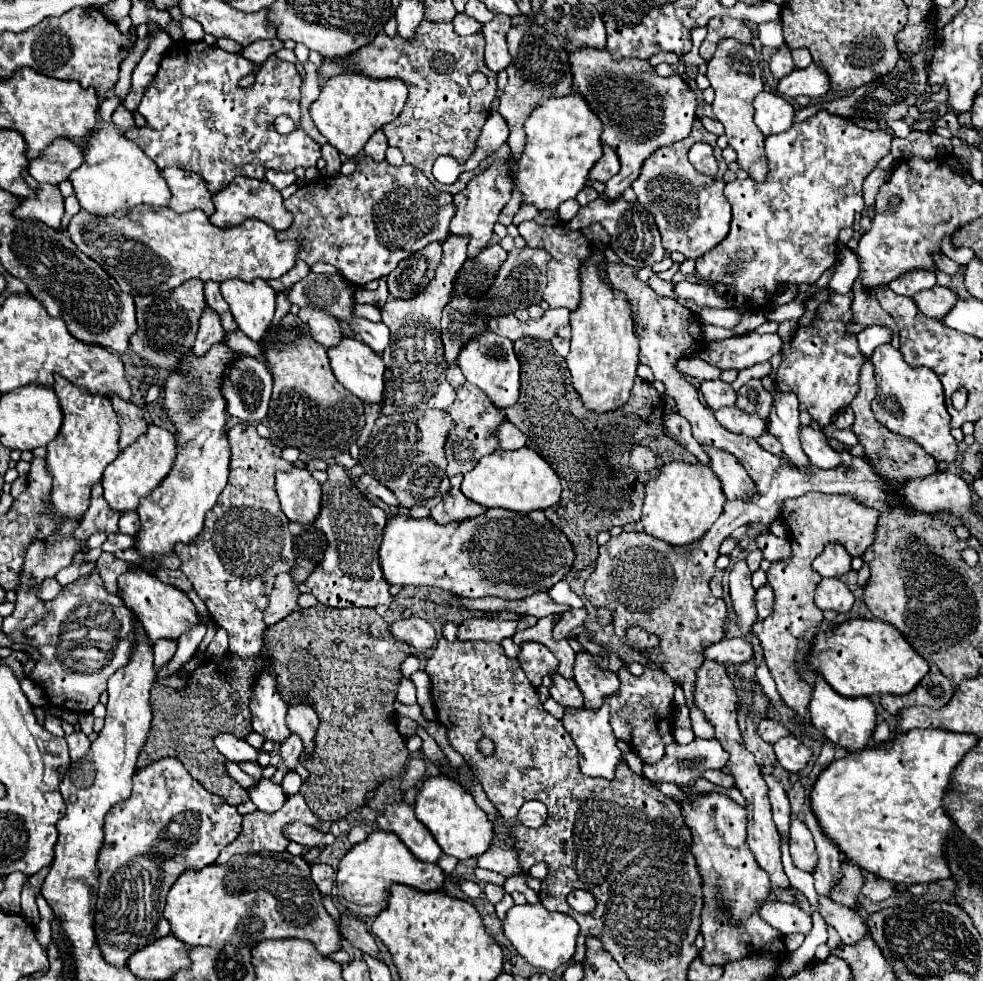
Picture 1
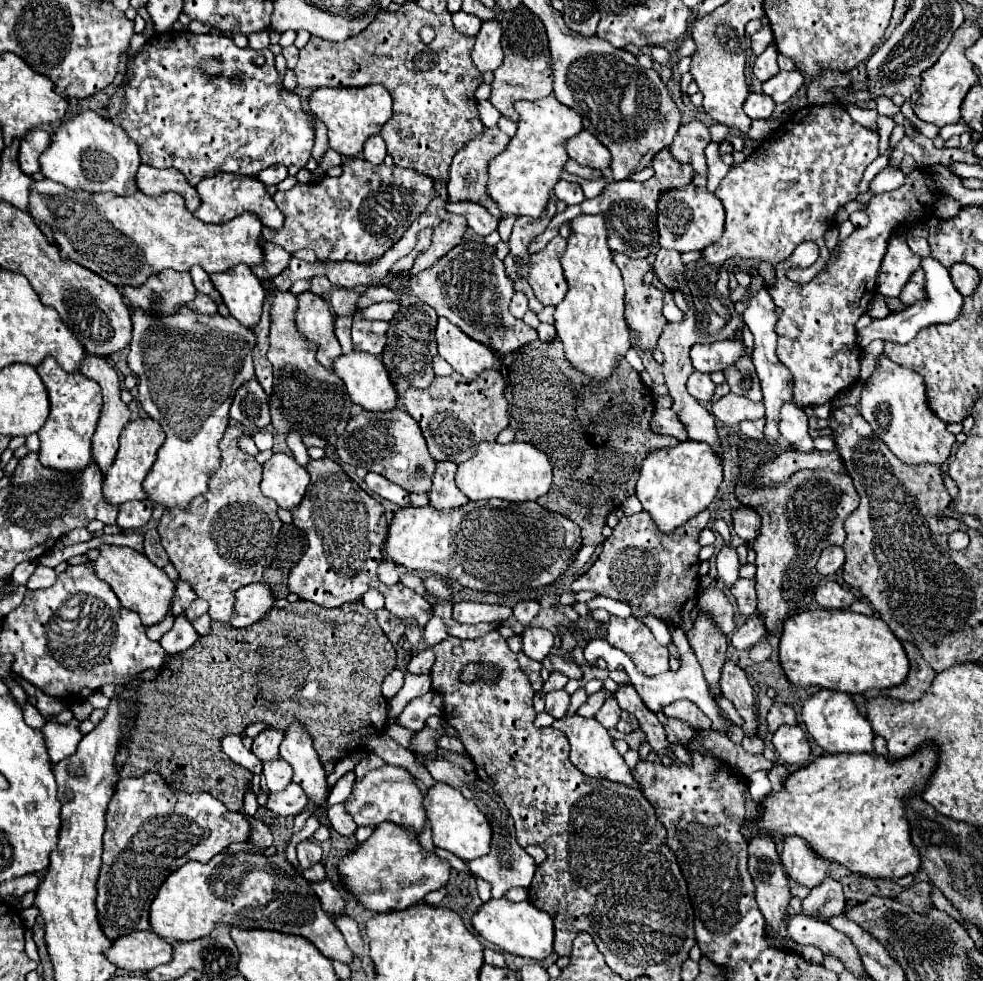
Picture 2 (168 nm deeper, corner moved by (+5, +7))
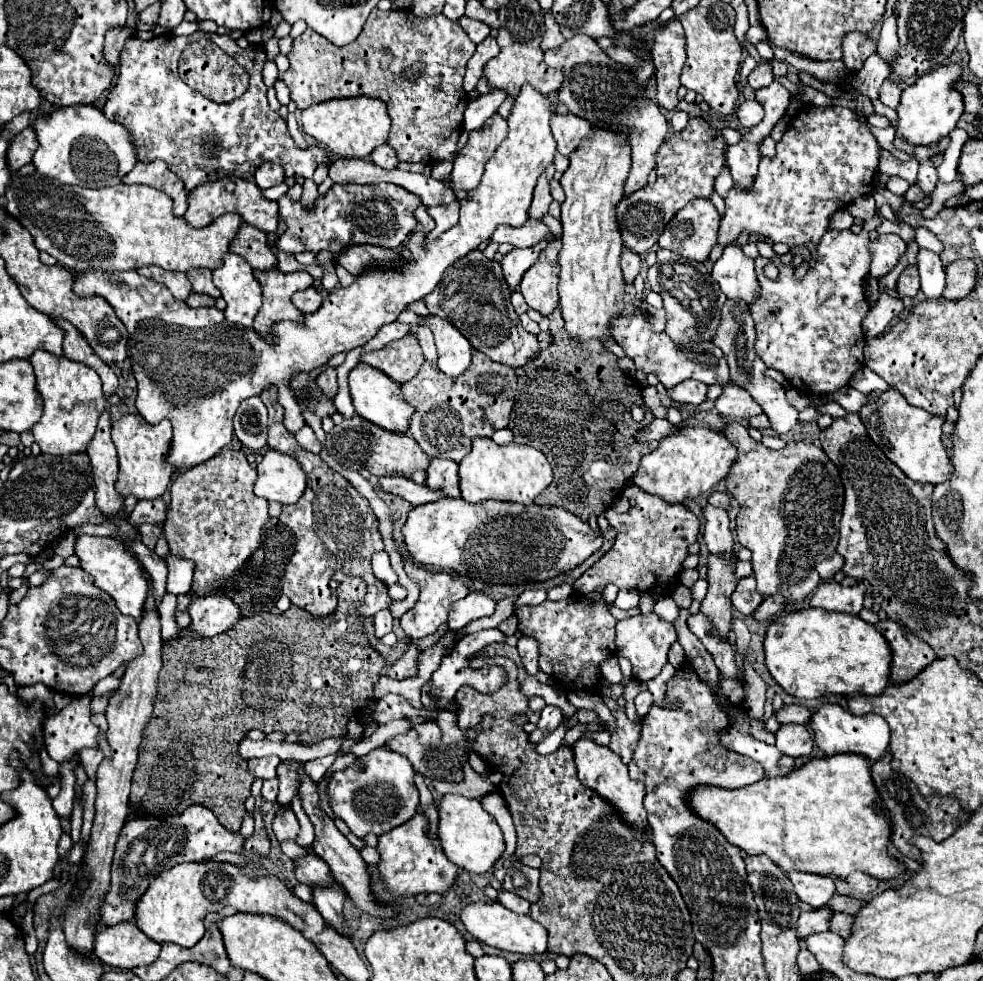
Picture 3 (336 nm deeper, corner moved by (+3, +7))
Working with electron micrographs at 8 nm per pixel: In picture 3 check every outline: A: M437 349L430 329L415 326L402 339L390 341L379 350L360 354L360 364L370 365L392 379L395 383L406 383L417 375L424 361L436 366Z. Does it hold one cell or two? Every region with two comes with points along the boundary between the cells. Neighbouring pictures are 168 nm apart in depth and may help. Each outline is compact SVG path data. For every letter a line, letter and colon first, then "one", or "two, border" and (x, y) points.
A: two, border (413, 331), (412, 333), (416, 337), (422, 355), (426, 360)

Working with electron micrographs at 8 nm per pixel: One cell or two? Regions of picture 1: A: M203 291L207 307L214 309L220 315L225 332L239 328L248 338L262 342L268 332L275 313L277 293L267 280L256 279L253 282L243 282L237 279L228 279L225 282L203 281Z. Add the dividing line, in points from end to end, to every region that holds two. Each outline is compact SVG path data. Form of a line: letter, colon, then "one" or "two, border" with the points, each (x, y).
A: two, border (220, 283), (219, 290), (221, 296), (229, 307), (237, 327)

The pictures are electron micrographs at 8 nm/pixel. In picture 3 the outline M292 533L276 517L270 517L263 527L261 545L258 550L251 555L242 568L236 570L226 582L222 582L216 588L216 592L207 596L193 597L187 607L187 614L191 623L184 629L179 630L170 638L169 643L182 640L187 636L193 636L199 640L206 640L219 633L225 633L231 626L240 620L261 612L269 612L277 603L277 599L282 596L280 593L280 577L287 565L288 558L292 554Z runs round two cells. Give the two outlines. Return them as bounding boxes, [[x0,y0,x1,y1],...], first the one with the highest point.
[[216,517,292,618],[169,593,240,643]]

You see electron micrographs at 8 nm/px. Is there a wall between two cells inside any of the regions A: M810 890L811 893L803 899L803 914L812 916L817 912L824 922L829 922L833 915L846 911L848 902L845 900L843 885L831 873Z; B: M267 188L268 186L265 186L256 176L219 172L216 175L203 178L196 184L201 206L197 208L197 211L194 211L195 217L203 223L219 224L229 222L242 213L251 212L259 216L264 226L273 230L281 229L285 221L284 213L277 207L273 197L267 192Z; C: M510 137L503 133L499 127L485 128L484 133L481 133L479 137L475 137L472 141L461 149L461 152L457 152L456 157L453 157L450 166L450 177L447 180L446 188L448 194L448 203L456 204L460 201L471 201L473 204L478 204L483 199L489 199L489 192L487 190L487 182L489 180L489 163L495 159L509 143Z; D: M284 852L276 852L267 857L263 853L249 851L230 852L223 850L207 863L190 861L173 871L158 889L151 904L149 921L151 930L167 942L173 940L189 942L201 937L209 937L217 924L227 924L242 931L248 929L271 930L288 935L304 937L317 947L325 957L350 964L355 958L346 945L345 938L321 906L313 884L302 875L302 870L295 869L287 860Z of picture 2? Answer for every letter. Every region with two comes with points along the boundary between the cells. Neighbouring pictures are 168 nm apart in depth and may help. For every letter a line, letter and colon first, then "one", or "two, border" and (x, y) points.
A: one
B: one
C: one
D: one

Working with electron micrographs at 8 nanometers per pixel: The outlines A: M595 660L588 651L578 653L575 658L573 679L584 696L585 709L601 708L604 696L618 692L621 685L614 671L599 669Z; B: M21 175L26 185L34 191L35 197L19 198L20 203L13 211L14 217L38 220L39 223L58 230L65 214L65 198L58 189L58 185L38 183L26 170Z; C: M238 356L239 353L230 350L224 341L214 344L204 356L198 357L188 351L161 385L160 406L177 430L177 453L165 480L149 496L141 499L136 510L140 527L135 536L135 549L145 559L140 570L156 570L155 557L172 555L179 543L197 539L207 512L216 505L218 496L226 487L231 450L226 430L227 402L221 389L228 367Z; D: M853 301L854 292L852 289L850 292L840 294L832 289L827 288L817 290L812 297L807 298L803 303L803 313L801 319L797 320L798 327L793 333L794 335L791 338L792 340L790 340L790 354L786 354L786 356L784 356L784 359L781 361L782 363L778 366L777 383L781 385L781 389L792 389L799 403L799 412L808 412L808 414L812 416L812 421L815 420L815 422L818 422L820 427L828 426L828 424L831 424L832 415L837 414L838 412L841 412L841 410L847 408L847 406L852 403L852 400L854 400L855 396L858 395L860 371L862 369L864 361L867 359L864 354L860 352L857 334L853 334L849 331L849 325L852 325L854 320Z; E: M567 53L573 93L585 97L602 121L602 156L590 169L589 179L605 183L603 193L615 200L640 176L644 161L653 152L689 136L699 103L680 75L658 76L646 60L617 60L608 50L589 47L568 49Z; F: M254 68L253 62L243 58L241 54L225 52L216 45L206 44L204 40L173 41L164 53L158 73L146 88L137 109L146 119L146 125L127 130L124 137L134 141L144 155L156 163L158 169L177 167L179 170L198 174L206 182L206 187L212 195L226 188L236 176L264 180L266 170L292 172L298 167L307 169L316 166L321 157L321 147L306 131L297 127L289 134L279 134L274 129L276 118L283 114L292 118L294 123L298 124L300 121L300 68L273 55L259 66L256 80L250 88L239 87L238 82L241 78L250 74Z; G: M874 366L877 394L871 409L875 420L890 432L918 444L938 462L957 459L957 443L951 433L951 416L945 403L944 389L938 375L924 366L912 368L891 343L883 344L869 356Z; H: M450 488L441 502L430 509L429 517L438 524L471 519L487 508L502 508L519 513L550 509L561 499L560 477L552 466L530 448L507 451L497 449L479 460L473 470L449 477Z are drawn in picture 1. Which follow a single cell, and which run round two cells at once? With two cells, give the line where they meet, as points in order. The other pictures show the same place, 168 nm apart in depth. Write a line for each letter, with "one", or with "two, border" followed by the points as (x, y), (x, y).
A: one
B: one
C: one
D: one
E: two, border (603, 145), (606, 144), (615, 153), (620, 166), (615, 174), (605, 183)
F: one
G: one
H: two, border (463, 475), (460, 490), (470, 499), (486, 508)

